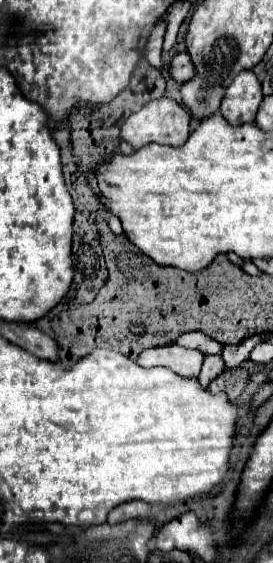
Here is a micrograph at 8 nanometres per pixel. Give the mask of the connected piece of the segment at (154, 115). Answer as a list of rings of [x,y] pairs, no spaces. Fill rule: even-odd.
[[[158,98],[144,104],[122,124],[122,140],[134,150],[150,142],[180,146],[190,136],[190,114],[170,98]]]

